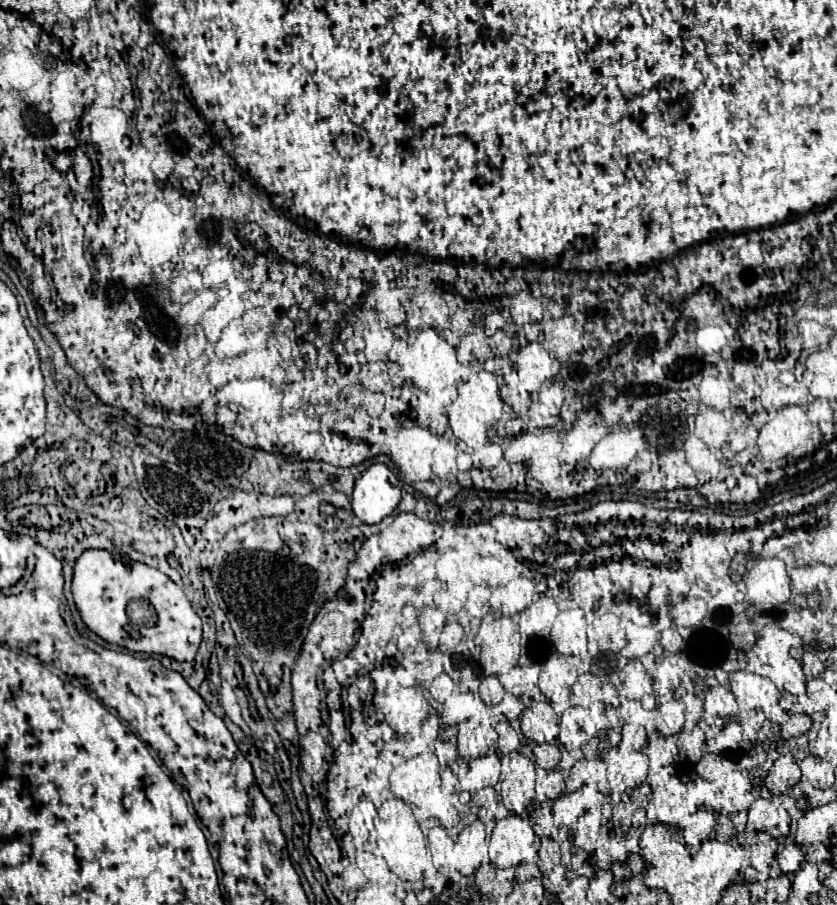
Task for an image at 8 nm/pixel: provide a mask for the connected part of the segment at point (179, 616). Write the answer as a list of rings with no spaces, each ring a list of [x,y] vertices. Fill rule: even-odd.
[[[86,549],[76,559],[74,565],[72,595],[74,595],[76,609],[80,611],[80,617],[88,625],[88,629],[94,631],[98,637],[102,637],[104,641],[126,647],[128,651],[138,651],[148,655],[156,653],[156,655],[172,657],[176,661],[190,661],[194,659],[198,645],[202,641],[200,617],[192,609],[184,591],[168,575],[144,563],[136,563],[136,561],[124,563],[122,559],[116,559],[110,551]]]

